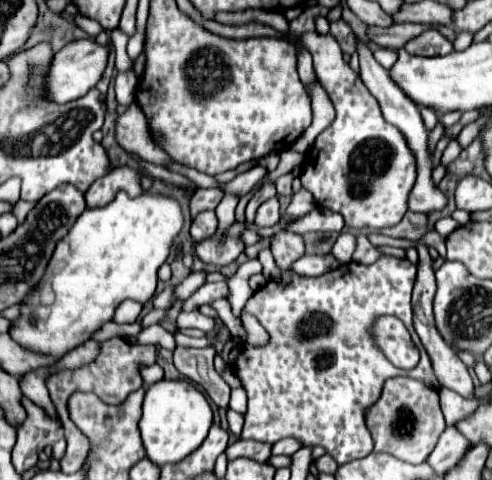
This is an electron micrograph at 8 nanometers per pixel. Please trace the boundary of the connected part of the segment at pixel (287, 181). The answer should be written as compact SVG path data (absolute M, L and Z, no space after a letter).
M283 174L275 186L277 186L277 196L293 196L293 190L291 190L291 182L293 182L293 176L291 174Z

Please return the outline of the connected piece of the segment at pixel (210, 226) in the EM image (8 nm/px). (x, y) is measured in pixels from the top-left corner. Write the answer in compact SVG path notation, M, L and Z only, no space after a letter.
M203 210L197 214L193 226L191 226L191 236L195 242L203 240L203 238L209 238L213 236L217 230L217 218L215 218L215 212L211 210Z

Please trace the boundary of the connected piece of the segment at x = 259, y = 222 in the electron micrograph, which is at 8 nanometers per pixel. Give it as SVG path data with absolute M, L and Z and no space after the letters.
M275 196L259 206L257 216L255 216L255 226L265 228L265 226L273 226L277 222L279 222L279 200Z

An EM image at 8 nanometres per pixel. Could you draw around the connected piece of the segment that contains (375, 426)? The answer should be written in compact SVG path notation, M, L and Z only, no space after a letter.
M397 376L389 378L375 404L365 410L365 424L375 440L375 452L389 452L405 462L421 464L429 458L439 434L447 428L441 408L439 394L429 390L423 382Z

